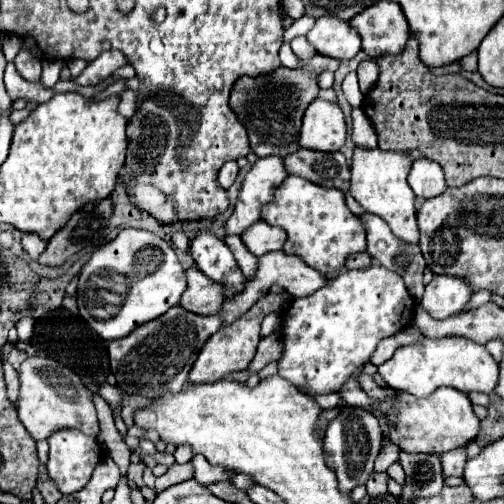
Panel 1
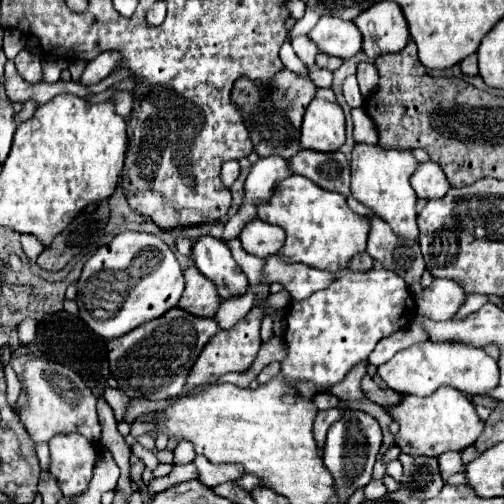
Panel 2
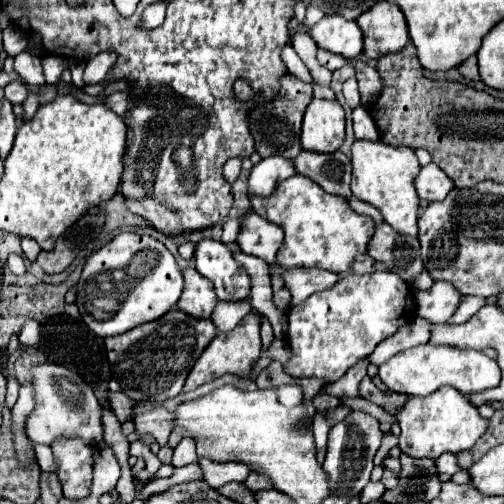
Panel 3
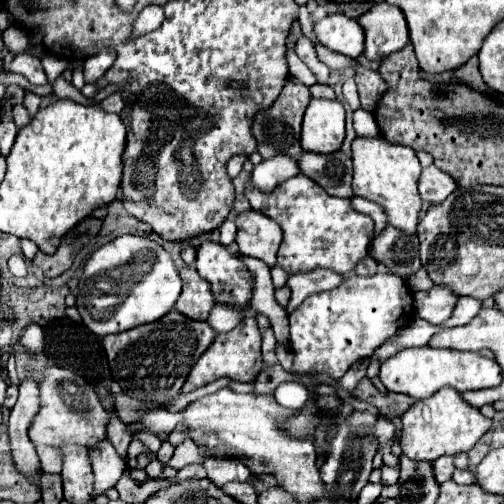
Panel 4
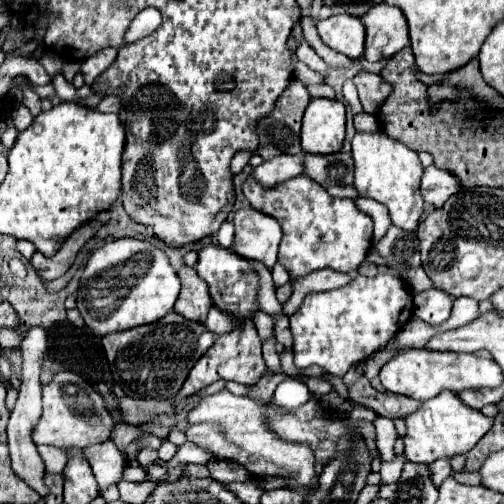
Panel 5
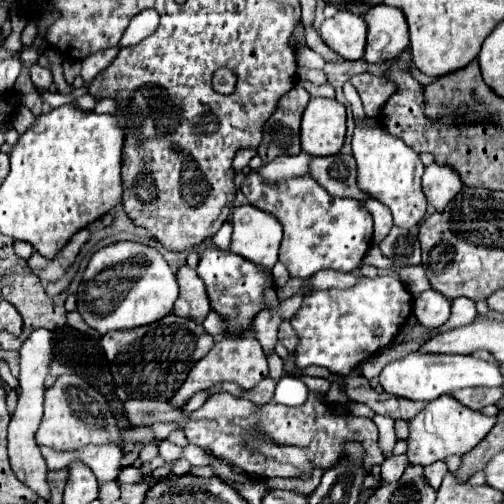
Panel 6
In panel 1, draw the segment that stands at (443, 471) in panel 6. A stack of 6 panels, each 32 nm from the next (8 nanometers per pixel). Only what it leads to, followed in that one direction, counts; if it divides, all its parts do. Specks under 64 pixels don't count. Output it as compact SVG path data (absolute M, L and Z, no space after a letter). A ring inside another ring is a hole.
M466 446L454 448L452 452L446 452L440 458L442 458L444 476L462 476L466 464Z

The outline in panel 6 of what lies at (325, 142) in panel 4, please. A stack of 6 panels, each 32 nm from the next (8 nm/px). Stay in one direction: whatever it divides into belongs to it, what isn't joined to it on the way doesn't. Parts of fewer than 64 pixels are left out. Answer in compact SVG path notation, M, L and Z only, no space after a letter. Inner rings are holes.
M310 98L302 116L302 150L310 156L338 154L346 134L346 108L338 100Z

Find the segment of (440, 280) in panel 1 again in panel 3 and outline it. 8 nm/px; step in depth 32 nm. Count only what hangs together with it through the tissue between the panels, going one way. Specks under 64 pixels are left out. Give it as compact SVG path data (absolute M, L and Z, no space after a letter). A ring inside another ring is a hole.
M434 282L432 288L416 292L416 312L418 316L426 318L428 322L448 322L450 316L456 312L462 294L456 292L454 284L448 282Z

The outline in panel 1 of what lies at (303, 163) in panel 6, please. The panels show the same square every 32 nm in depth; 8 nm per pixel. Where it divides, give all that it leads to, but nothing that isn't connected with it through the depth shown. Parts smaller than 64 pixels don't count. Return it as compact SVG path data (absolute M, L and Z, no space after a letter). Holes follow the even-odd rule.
M280 156L258 158L242 180L234 212L224 226L226 234L244 234L252 224L262 220L262 208L274 200L274 192L286 176L288 172Z

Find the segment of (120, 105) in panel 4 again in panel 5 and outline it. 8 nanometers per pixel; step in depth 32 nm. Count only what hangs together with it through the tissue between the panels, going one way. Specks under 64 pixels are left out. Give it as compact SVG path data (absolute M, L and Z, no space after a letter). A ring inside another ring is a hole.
M110 94L106 96L98 106L96 106L100 112L120 112L120 98Z

